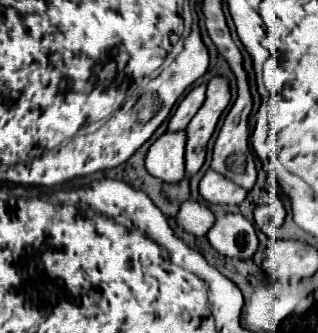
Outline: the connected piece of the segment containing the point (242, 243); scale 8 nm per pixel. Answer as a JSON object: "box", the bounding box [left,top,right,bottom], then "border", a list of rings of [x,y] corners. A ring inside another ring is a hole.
{"box":[207,214,259,258],"border":[[[223,214],[207,232],[211,246],[229,258],[251,258],[259,246],[255,226],[243,214]]]}

